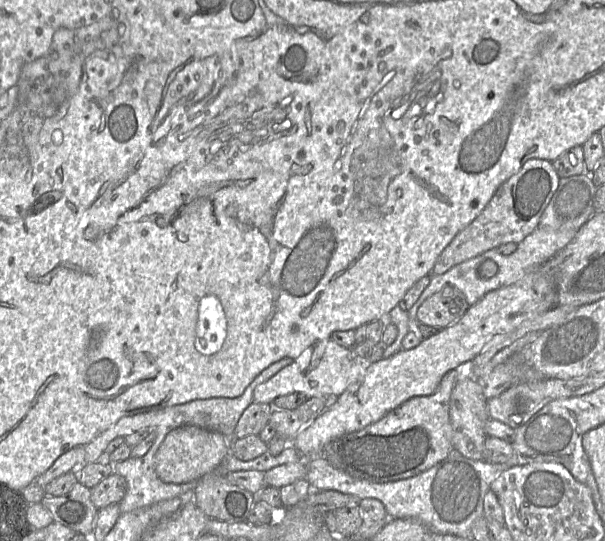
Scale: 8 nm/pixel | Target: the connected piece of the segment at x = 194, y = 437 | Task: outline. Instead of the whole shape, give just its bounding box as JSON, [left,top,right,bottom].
[154,425,230,483]

